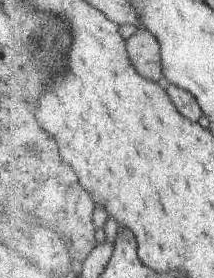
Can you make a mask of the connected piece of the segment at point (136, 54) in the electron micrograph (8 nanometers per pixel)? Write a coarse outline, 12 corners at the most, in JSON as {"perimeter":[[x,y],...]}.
{"perimeter":[[145,27],[127,39],[138,72],[162,82],[159,40]]}

